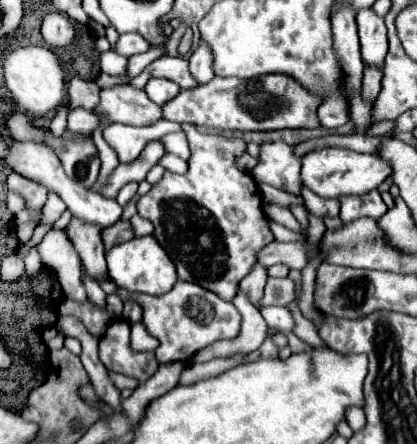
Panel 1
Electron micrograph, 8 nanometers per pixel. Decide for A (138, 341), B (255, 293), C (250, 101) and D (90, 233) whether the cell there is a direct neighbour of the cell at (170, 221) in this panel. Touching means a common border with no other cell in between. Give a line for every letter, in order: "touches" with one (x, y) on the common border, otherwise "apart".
A: apart
B: touches (246, 275)
C: touches (220, 132)
D: apart

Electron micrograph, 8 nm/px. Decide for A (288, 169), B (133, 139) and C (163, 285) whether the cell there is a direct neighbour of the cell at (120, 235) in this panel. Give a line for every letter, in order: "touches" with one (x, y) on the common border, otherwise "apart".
A: apart
B: apart
C: touches (120, 242)

